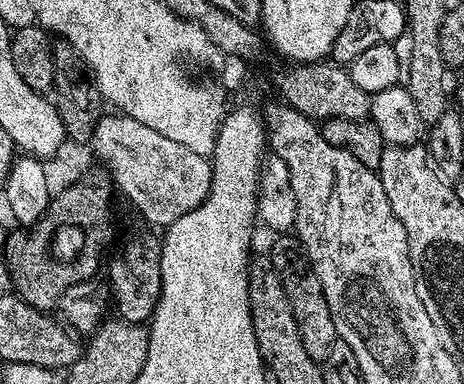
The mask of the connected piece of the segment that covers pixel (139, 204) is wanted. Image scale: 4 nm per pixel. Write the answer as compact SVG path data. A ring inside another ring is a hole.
M107 115L100 116L99 120L94 122L91 130L91 140L89 146L94 156L99 161L103 160L102 168L106 172L110 173L114 186L124 193L129 200L135 204L135 209L148 221L151 225L160 225L160 227L166 227L171 225L177 219L181 219L181 215L185 215L189 211L196 209L202 201L209 195L211 190L211 162L208 158L197 155L197 151L189 151L189 147L181 147L181 143L173 143L173 139L165 139L165 135L159 134L157 131L153 131L153 127L145 127L145 123L137 123L137 119L126 115L114 115L115 117L107 117Z

